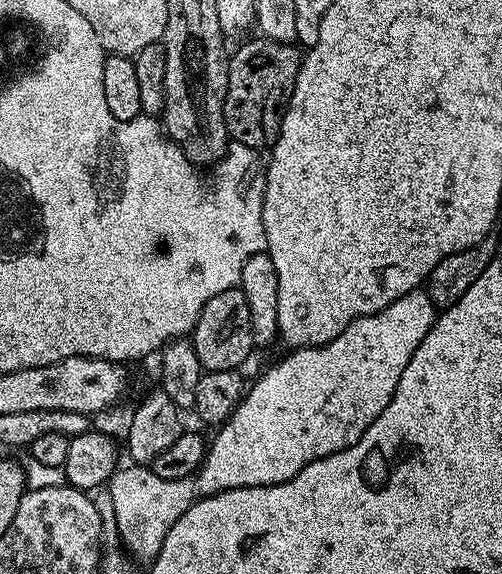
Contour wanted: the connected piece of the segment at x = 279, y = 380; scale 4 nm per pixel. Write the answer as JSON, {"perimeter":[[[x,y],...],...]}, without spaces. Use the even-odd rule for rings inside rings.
{"perimeter":[[[424,288],[413,289],[407,295],[395,299],[395,303],[391,303],[383,311],[374,313],[372,317],[355,318],[339,336],[328,341],[326,345],[311,345],[308,349],[294,349],[286,352],[287,355],[282,361],[275,362],[254,385],[252,382],[246,388],[245,395],[235,407],[233,414],[216,430],[216,433],[218,432],[217,438],[208,442],[205,462],[202,463],[195,474],[198,494],[222,493],[228,489],[255,487],[256,485],[278,485],[295,475],[299,475],[299,471],[303,471],[303,467],[307,463],[311,463],[315,459],[323,459],[327,455],[335,455],[339,451],[351,447],[365,434],[367,427],[371,427],[371,423],[375,423],[375,419],[379,419],[383,407],[387,407],[387,403],[391,403],[391,399],[395,395],[395,387],[399,387],[399,379],[403,375],[411,355],[419,347],[419,343],[423,343],[427,331],[431,331],[431,327],[438,316],[438,306],[434,305],[433,300],[429,298],[428,292]]]}

